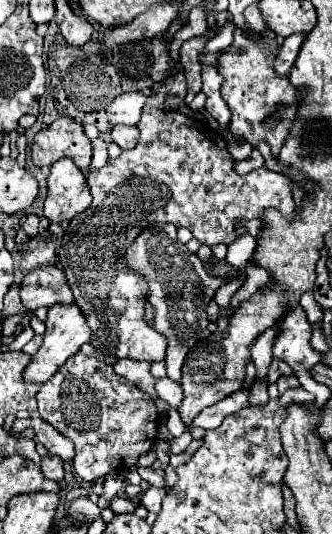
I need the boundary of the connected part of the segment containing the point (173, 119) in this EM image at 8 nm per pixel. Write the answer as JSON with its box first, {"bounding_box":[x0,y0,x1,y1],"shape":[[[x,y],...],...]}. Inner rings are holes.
{"bounding_box":[58,73,294,363],"shape":[[[176,73],[174,77],[152,85],[152,95],[146,101],[142,109],[142,119],[138,123],[140,129],[138,145],[130,151],[122,151],[120,157],[110,159],[102,169],[88,173],[88,187],[92,191],[94,201],[84,213],[68,221],[60,241],[58,249],[60,267],[64,269],[74,299],[80,305],[92,331],[90,343],[104,355],[144,359],[152,363],[164,359],[166,337],[158,333],[154,325],[150,325],[144,319],[148,283],[138,271],[130,269],[126,263],[128,247],[150,223],[172,223],[176,227],[186,227],[192,231],[194,239],[198,239],[202,245],[216,247],[220,243],[230,245],[236,241],[234,233],[236,219],[262,219],[264,211],[272,207],[280,211],[282,217],[286,219],[292,219],[294,215],[294,199],[290,193],[292,181],[286,175],[270,171],[266,167],[252,171],[248,175],[236,173],[234,159],[228,153],[226,141],[220,133],[216,133],[214,129],[206,127],[196,119],[186,117],[176,109],[166,109],[166,101],[170,97],[184,99],[184,95],[186,95],[186,77],[182,73]]]}

